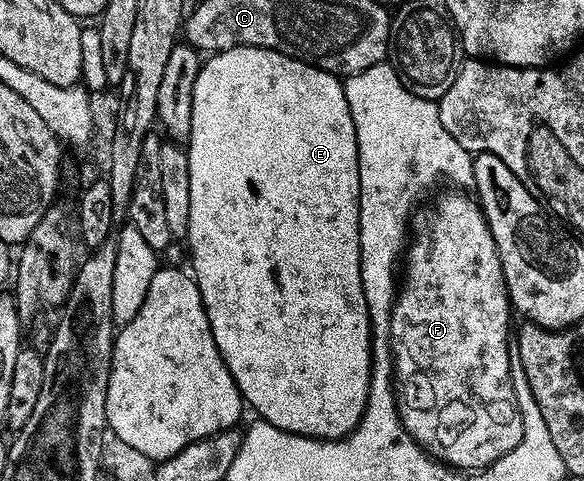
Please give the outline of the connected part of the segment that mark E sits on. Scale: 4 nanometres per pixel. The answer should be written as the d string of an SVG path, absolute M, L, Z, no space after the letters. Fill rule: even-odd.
M240 44L240 45L239 45L239 47L237 47L237 48L230 48L230 49L229 49L229 50L225 50L225 51L224 51L224 52L217 52L217 53L214 53L214 54L211 54L211 55L208 55L208 56L207 56L207 57L206 57L206 59L204 59L204 60L203 60L203 61L202 61L202 64L201 64L201 67L200 67L200 70L199 70L199 73L198 73L198 74L197 74L197 82L196 82L196 83L195 83L195 85L194 85L194 86L193 86L193 122L192 122L192 123L191 123L191 136L190 136L190 137L189 137L189 139L188 139L188 140L186 140L186 142L185 142L185 151L186 151L186 154L187 154L187 161L188 161L188 162L189 162L189 222L188 222L188 223L187 223L187 235L186 235L186 237L185 237L185 243L187 243L187 244L188 244L188 246L189 246L189 247L191 247L191 268L192 268L192 269L191 269L191 268L190 268L190 271L191 271L191 272L192 272L192 273L193 273L193 279L194 279L194 281L195 281L195 285L197 285L197 286L198 286L198 287L199 287L199 293L200 293L200 294L201 294L201 298L202 298L202 299L203 299L203 305L204 305L204 306L205 306L205 307L207 307L207 317L208 317L208 318L209 318L209 326L210 326L210 327L211 327L211 333L212 333L212 334L213 334L213 338L214 338L214 339L215 339L215 345L216 345L216 346L217 346L217 350L218 350L218 351L219 351L219 353L220 353L220 354L221 354L221 358L222 358L222 359L223 359L223 361L224 361L224 362L225 362L225 366L226 366L226 367L227 367L227 369L228 369L228 370L230 370L230 371L231 371L231 377L233 377L233 379L234 379L234 380L235 380L235 385L237 385L237 386L238 386L238 388L239 388L239 393L240 393L240 394L242 394L242 396L243 396L243 398L244 398L244 401L246 401L246 403L247 403L247 404L248 404L248 405L250 405L250 407L251 407L251 404L252 404L252 406L253 406L253 407L255 407L255 408L256 408L256 410L257 410L257 411L259 411L259 413L257 413L257 416L258 416L258 419L260 419L260 420L267 420L267 421L269 421L269 423L270 423L270 424L272 424L272 425L273 425L273 426L277 426L277 427L278 427L278 428L280 428L280 429L281 429L281 431L283 431L283 432L292 432L292 433L293 433L293 434L297 434L297 435L298 435L298 436L313 436L313 437L315 437L315 439L316 439L316 440L341 440L341 439L343 439L343 437L344 437L344 436L347 436L347 435L349 435L349 434L350 434L350 433L351 433L351 432L352 432L352 431L353 431L353 429L355 429L355 427L357 427L357 426L358 426L358 424L359 424L359 420L360 420L360 418L361 418L361 417L362 417L362 416L363 416L363 411L364 411L364 410L365 410L365 406L366 406L366 405L367 405L367 395L368 395L368 394L369 394L369 386L370 386L370 385L371 385L371 319L370 319L370 318L369 318L369 306L368 306L368 305L367 305L367 303L366 303L366 302L365 302L365 290L364 290L364 289L363 289L363 287L362 287L362 286L361 286L361 254L360 254L360 253L359 253L359 151L358 151L358 150L357 150L357 134L356 134L356 133L355 133L355 127L354 127L354 126L353 126L353 118L352 118L352 117L351 117L351 111L350 111L350 110L349 110L349 102L348 102L348 101L347 101L347 99L346 99L346 98L345 98L345 90L344 90L344 89L343 89L343 80L342 80L342 79L340 79L340 77L338 77L338 76L335 76L335 75L333 75L333 73L332 73L332 72L327 72L327 71L326 71L326 70L324 70L324 69L323 69L323 68L315 68L315 67L313 67L313 66L312 66L312 64L304 64L304 63L303 63L303 61L302 61L302 60L295 60L295 59L294 59L294 58L293 58L293 57L292 57L292 56L282 56L282 55L281 55L281 53L280 53L280 52L276 52L276 51L275 51L275 49L274 49L274 48L254 48L254 47L253 47L253 46L245 46L245 45L244 45L244 44Z

